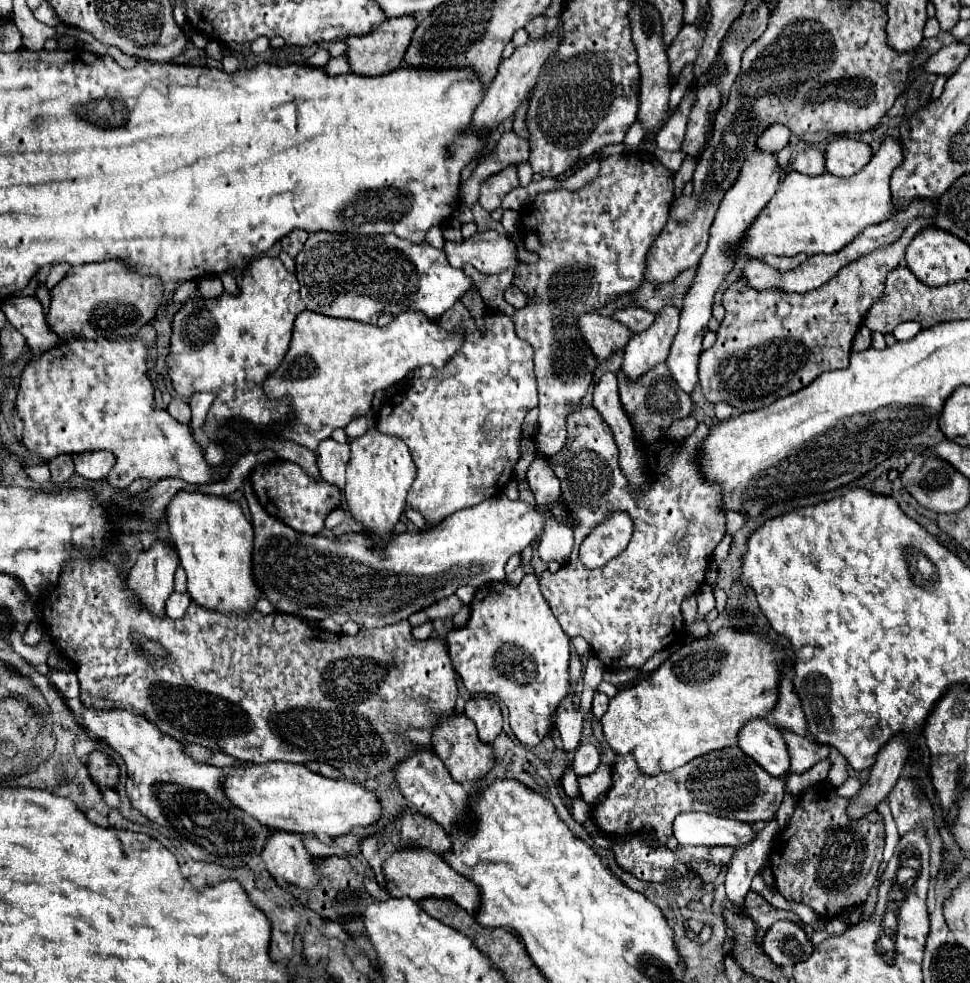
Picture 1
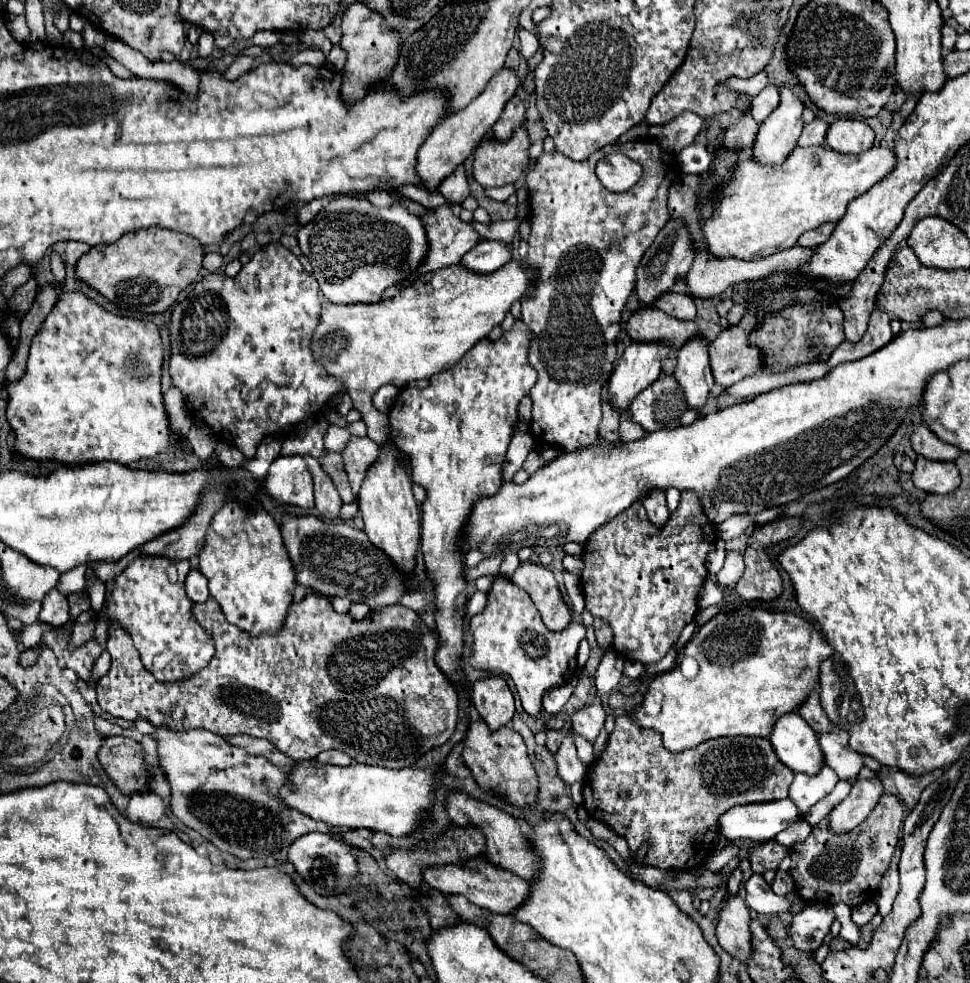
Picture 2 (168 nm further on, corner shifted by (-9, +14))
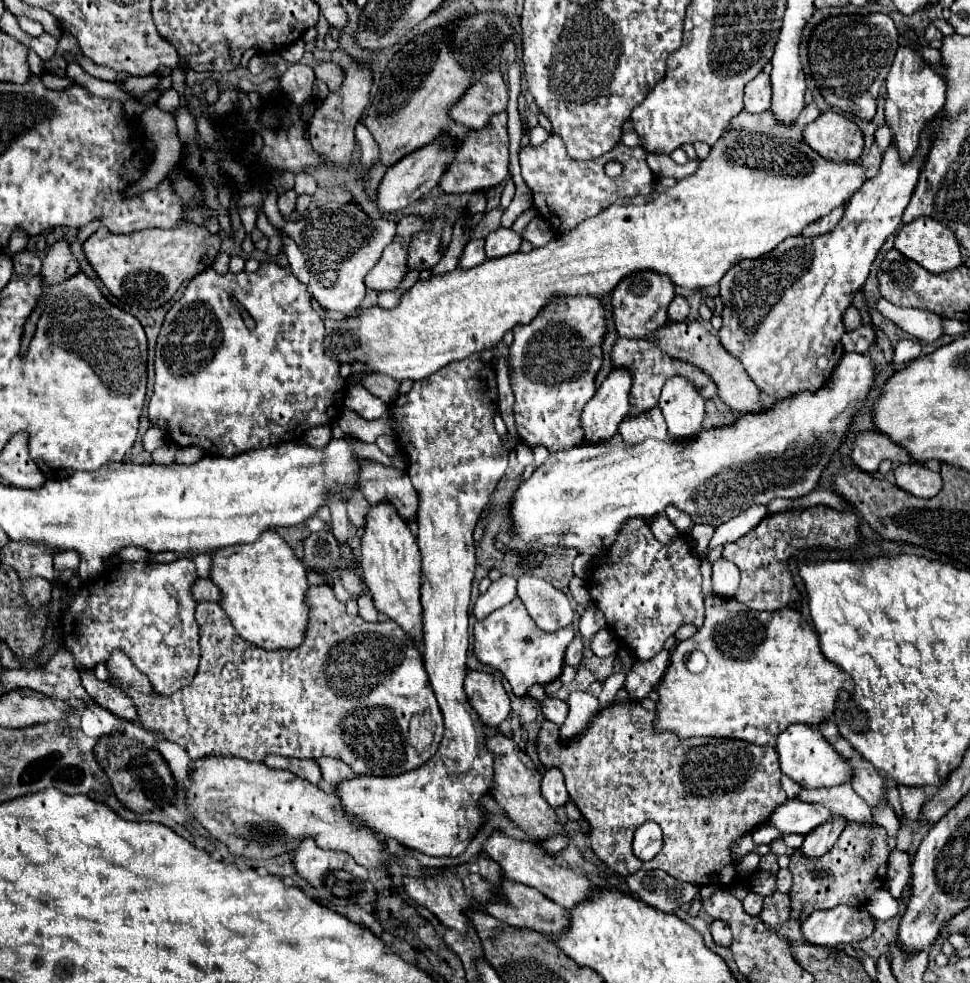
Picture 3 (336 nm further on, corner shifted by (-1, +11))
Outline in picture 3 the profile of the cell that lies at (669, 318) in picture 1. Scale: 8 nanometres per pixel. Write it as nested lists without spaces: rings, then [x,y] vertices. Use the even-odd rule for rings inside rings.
[[[612,370],[580,416],[584,444],[602,444],[618,432],[618,424],[630,408],[628,398],[630,372]]]

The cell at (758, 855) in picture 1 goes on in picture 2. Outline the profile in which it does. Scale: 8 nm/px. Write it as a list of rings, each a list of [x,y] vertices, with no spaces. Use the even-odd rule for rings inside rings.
[[[752,873],[752,877],[746,881],[746,885],[744,885],[744,899],[746,899],[746,905],[752,911],[768,913],[768,915],[792,913],[794,907],[804,903],[796,893],[794,895],[786,895],[786,897],[774,895],[770,891],[770,885],[764,881],[764,877],[760,873]]]

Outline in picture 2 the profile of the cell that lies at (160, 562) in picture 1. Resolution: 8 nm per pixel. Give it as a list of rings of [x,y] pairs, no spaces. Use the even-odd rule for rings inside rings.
[[[160,555],[134,559],[118,577],[108,599],[108,615],[118,621],[134,639],[144,667],[158,681],[176,681],[206,667],[214,655],[210,635],[190,617],[192,601],[186,597],[184,579],[190,563]]]

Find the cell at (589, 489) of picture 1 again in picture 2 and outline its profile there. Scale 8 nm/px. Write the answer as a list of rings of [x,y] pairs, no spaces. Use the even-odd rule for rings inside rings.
[[[680,491],[680,505],[670,513],[664,527],[656,527],[648,521],[642,503],[636,501],[618,517],[598,527],[584,545],[582,561],[582,593],[586,609],[592,617],[600,617],[610,623],[614,633],[614,649],[632,661],[652,665],[660,661],[672,643],[678,641],[680,631],[694,619],[698,611],[698,591],[706,579],[706,555],[716,543],[716,527],[708,523],[696,491]]]

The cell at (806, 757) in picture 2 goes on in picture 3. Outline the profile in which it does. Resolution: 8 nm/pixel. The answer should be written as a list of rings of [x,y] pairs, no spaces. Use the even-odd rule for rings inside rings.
[[[802,724],[786,728],[786,732],[782,732],[782,736],[778,736],[776,740],[776,750],[780,754],[782,772],[802,788],[840,786],[852,780],[850,764],[834,750],[834,746],[830,746],[830,742],[816,728],[802,728]]]

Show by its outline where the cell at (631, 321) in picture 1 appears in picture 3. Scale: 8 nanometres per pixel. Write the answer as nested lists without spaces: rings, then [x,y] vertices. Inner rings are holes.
[[[676,296],[676,298],[672,300],[672,304],[670,304],[670,318],[672,318],[674,322],[682,322],[682,320],[688,318],[688,314],[690,314],[688,300],[686,300],[684,296]]]

